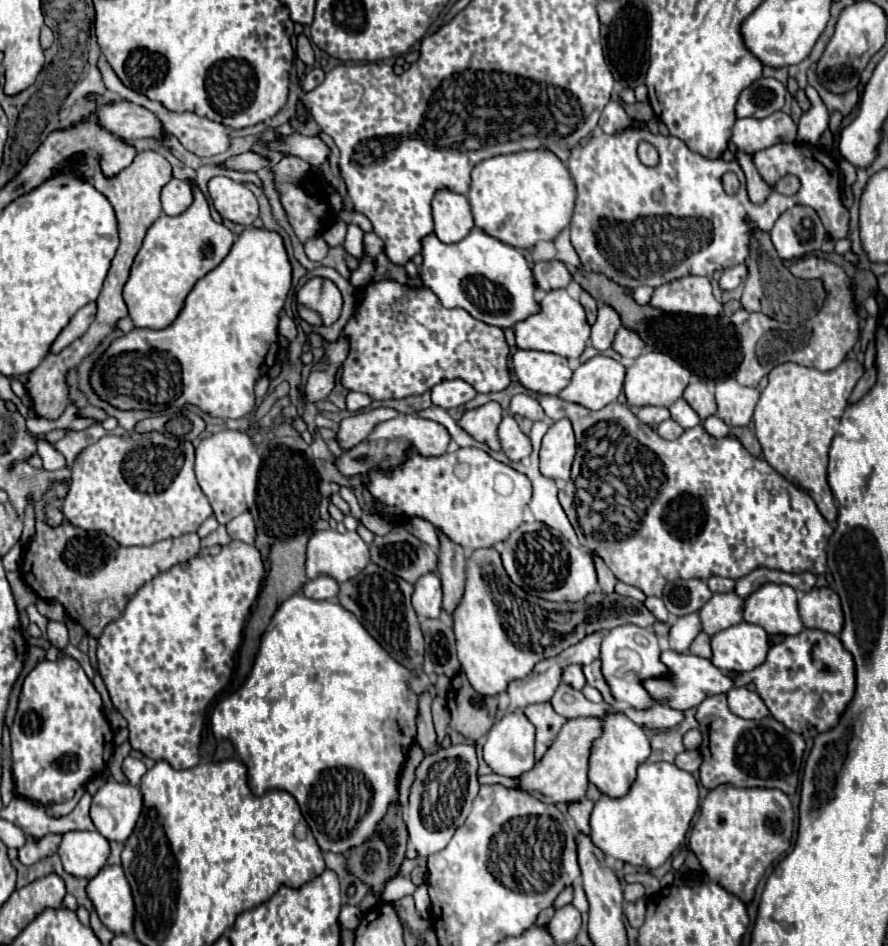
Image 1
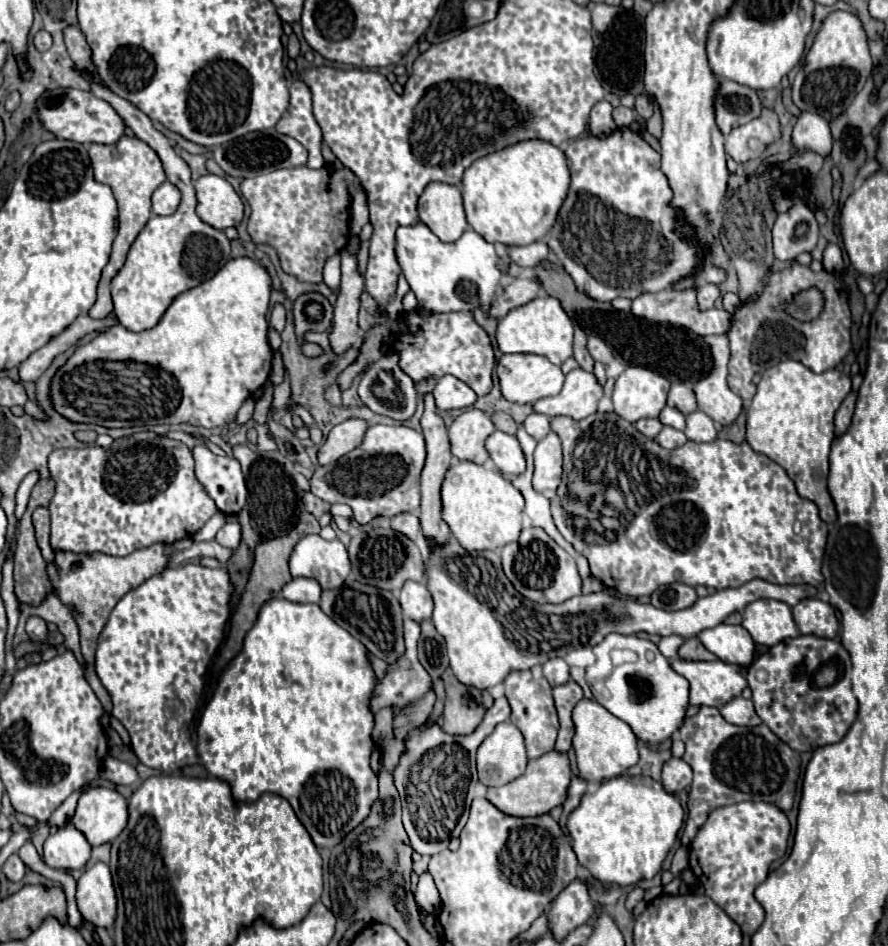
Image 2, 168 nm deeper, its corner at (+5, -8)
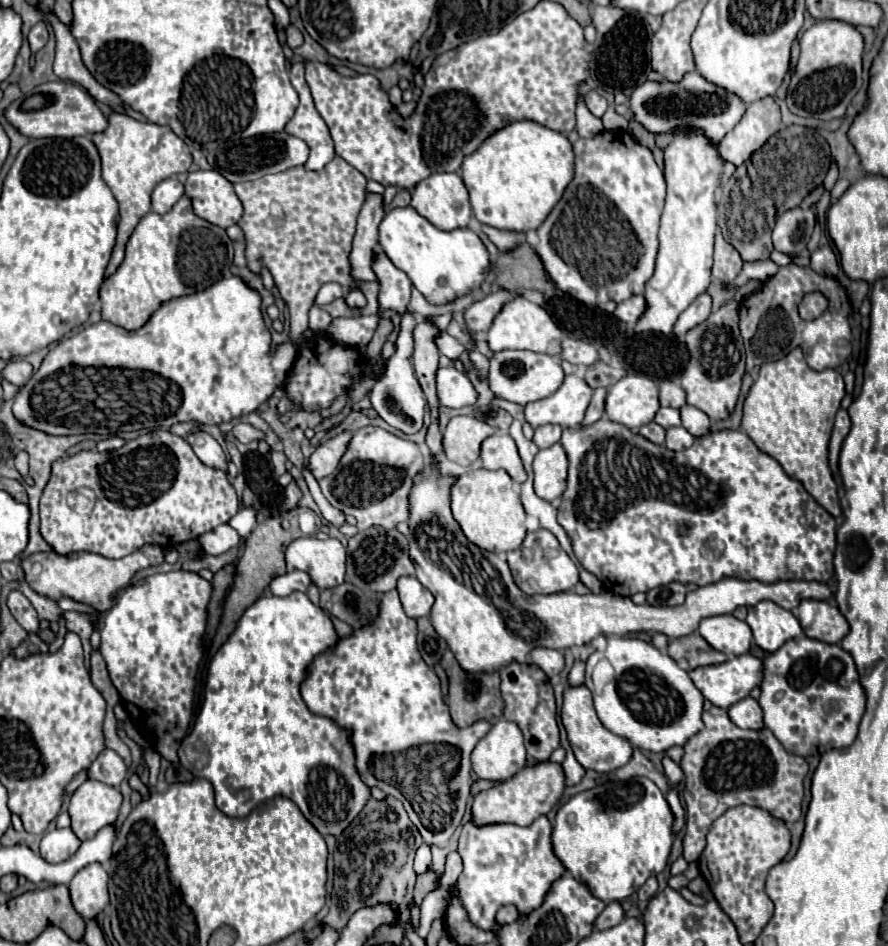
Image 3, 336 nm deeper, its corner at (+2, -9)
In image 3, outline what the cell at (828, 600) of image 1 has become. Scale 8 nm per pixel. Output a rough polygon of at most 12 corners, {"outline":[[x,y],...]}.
{"outline":[[802,600],[798,620],[808,638],[838,644],[848,632],[840,610]]}

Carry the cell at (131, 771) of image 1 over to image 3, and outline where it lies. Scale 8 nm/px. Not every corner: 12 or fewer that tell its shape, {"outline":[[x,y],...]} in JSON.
{"outline":[[104,750],[88,778],[120,786],[128,776],[124,760]]}

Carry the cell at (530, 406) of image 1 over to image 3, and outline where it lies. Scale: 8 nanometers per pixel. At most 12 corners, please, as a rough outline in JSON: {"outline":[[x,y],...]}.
{"outline":[[544,424],[534,430],[534,444],[548,448],[560,440],[562,426]]}

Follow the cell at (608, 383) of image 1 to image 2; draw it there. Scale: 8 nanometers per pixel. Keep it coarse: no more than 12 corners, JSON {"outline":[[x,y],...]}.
{"outline":[[573,369],[559,395],[533,403],[535,413],[575,421],[597,411],[603,387]]}

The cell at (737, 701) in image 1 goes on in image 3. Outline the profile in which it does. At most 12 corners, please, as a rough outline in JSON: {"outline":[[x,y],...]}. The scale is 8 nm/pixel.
{"outline":[[746,696],[728,708],[740,728],[762,730],[762,708]]}

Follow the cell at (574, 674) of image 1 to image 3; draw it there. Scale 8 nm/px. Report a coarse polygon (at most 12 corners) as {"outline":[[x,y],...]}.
{"outline":[[536,648],[530,660],[556,678],[564,670],[564,656],[558,650]]}

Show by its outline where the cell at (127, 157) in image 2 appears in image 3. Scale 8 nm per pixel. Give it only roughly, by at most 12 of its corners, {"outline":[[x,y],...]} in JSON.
{"outline":[[110,114],[94,134],[102,178],[120,204],[104,278],[150,194],[188,172],[192,154],[166,126]]}

